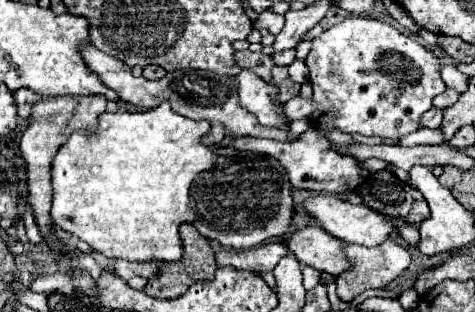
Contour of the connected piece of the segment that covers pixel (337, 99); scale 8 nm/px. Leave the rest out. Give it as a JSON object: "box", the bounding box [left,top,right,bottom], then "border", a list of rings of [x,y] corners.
{"box":[284,17,446,139],"border":[[[348,17],[346,21],[326,29],[322,35],[312,39],[306,65],[310,69],[310,81],[314,87],[312,98],[296,96],[284,104],[284,111],[290,121],[308,119],[312,125],[326,131],[338,129],[342,133],[400,139],[418,129],[420,117],[432,107],[432,99],[446,89],[440,77],[442,61],[412,37],[402,35],[392,25],[376,19]]]}

